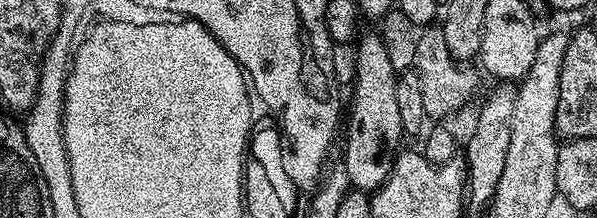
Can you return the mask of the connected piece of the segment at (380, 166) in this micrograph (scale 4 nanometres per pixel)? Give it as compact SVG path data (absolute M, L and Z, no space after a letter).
M379 33L363 34L355 43L356 78L350 90L352 111L346 114L348 139L344 142L344 170L355 189L375 192L390 176L394 151L401 145L400 134L405 133L405 128L394 92L398 72L390 64L390 56L386 56L386 44L382 44Z

